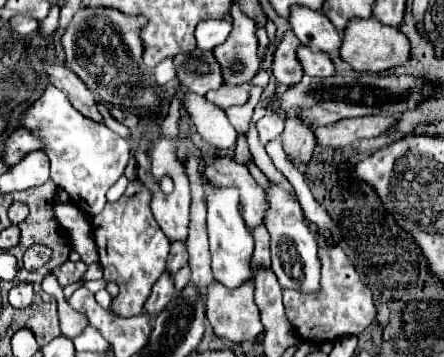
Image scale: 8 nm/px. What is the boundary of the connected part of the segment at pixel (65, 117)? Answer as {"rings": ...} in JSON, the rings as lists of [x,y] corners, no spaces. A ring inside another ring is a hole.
{"rings":[[[48,85],[44,95],[20,117],[20,123],[22,127],[36,131],[36,135],[46,141],[46,155],[50,157],[52,165],[50,177],[58,187],[68,191],[72,203],[82,209],[82,213],[100,213],[106,205],[106,197],[107,201],[114,203],[124,195],[128,179],[122,173],[130,159],[128,143],[108,127],[76,111],[60,89]]]}

